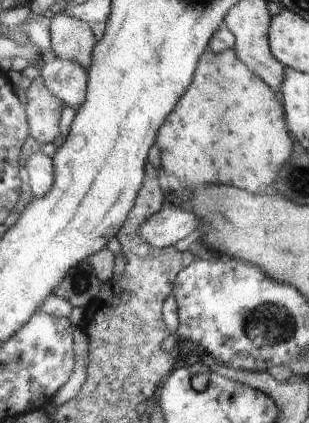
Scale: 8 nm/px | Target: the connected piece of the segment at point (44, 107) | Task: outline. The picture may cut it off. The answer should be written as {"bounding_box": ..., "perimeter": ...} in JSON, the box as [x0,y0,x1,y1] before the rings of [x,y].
{"bounding_box":[25,76,64,145],"perimeter":[[[41,76],[31,80],[26,94],[28,103],[25,105],[25,111],[29,136],[41,145],[53,142],[60,133],[58,124],[64,108],[63,102],[46,88]]]}

